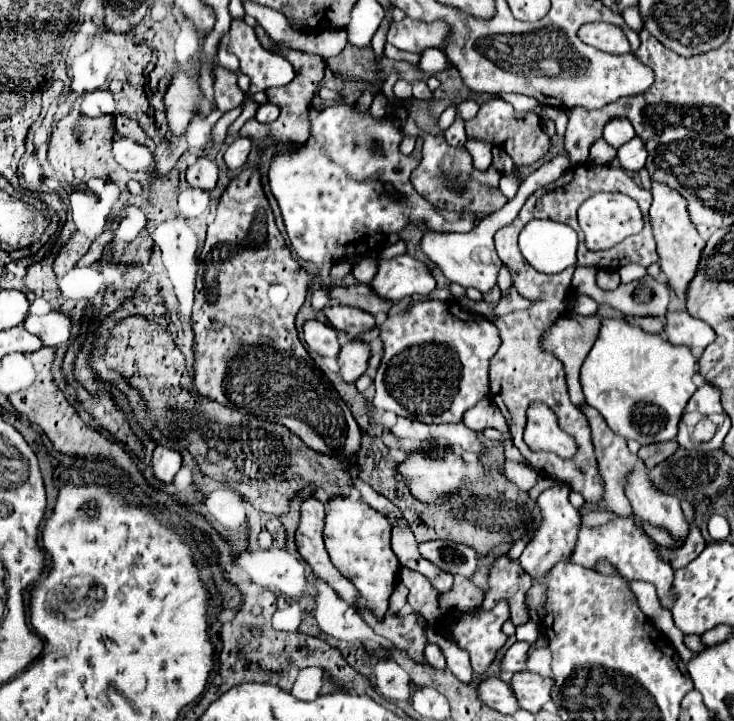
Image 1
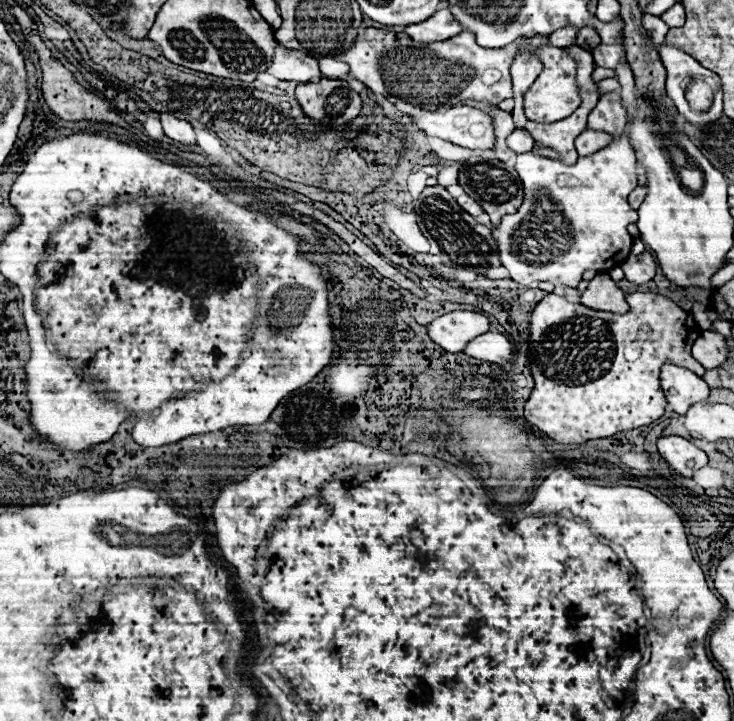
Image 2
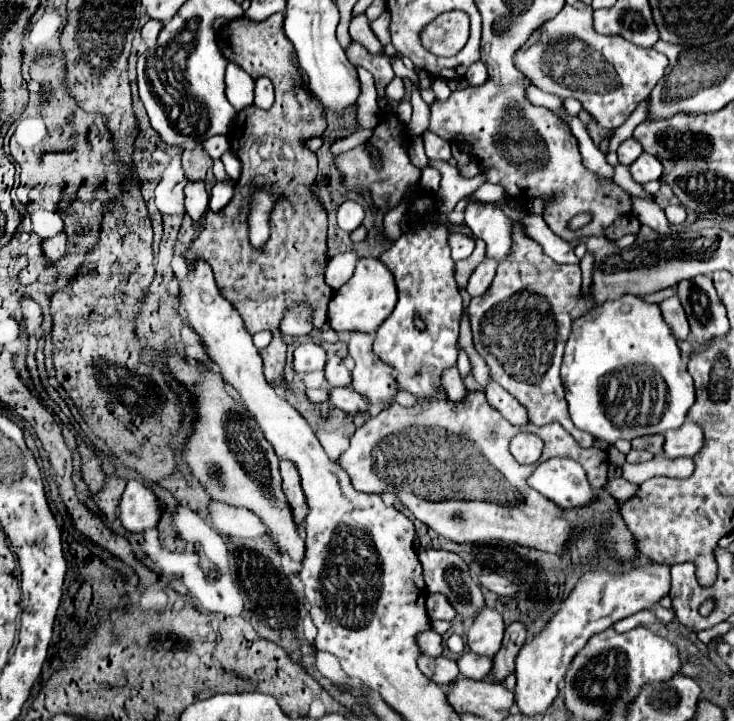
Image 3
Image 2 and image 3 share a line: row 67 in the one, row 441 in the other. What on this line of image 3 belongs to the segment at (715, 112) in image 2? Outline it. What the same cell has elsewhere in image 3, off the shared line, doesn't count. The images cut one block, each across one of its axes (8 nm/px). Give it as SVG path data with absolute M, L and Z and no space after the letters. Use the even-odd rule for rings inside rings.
M686 420L680 428L666 432L666 442L664 442L664 458L686 458L686 456L694 456L704 442L704 436L700 432L700 428L696 424L690 424L690 420Z

